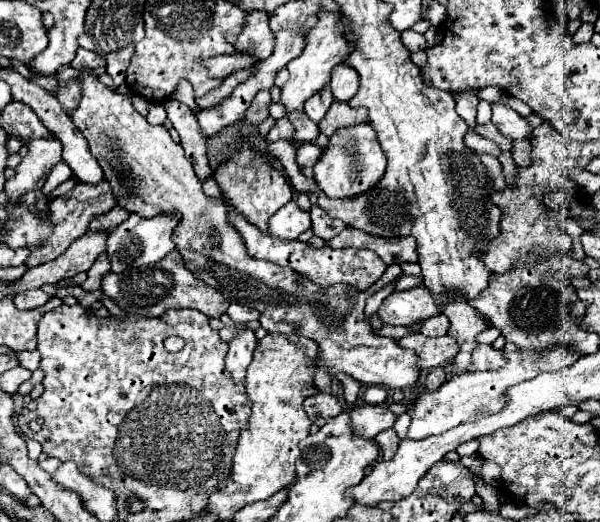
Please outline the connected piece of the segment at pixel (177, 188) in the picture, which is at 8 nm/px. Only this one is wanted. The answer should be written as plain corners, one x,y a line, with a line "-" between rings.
86,70
80,72
80,78
82,100
70,118
88,140
90,152
102,166
116,204
132,214
140,214
142,218
178,214
178,250
186,268
196,274
198,280
224,294
228,302
256,308
262,314
260,326
268,332
302,334
314,340
320,346
316,364
328,368
330,374
346,372
362,384
388,388
404,388
418,380
420,372
416,370
416,354
398,346
392,338
374,334
370,322
364,320
366,300
403,275
398,264
389,265
382,277
362,292
348,286
330,286
328,290
320,290
320,286
296,278
292,270
280,270
280,266
252,258
240,232
228,222
224,200
204,194
202,182
184,156
184,148
172,140
166,126
148,124
146,118
136,112
128,96
106,88

